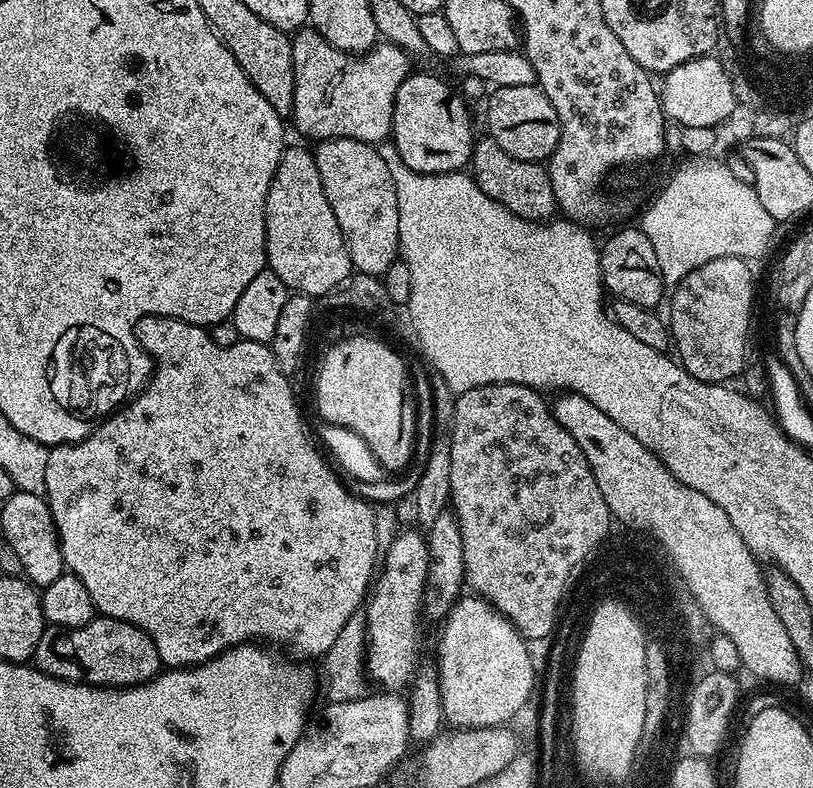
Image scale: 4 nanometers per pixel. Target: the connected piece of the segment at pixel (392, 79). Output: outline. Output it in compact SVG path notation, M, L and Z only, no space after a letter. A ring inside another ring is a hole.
M305 26L291 37L294 60L294 102L290 119L312 142L356 139L379 145L392 134L398 86L413 71L413 61L398 45L377 42L366 52L349 54L330 46L315 28Z

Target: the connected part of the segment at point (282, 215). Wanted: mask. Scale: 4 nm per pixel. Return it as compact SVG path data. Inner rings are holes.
M285 147L264 207L267 267L296 294L323 298L344 283L354 269L342 230L319 178L313 153L307 148Z

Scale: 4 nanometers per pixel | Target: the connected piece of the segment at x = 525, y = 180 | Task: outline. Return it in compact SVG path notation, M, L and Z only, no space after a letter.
M490 138L477 139L472 145L472 158L470 161L470 175L476 185L494 202L506 206L518 218L548 222L553 219L557 211L554 198L554 186L550 186L547 167L534 160L514 158L514 154L506 154L498 142Z

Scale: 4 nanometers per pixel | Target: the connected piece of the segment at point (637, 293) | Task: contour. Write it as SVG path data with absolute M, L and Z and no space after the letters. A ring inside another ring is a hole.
M639 226L624 228L616 232L608 241L603 241L600 248L600 278L604 281L605 289L613 292L616 300L625 300L634 306L642 306L653 310L659 309L666 300L666 287L663 282L658 257L650 239Z

